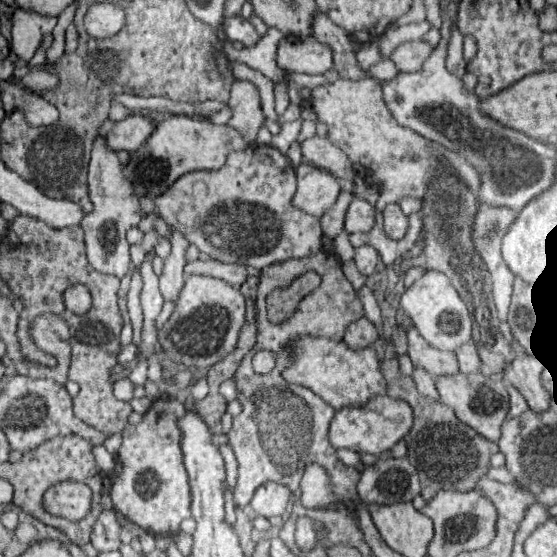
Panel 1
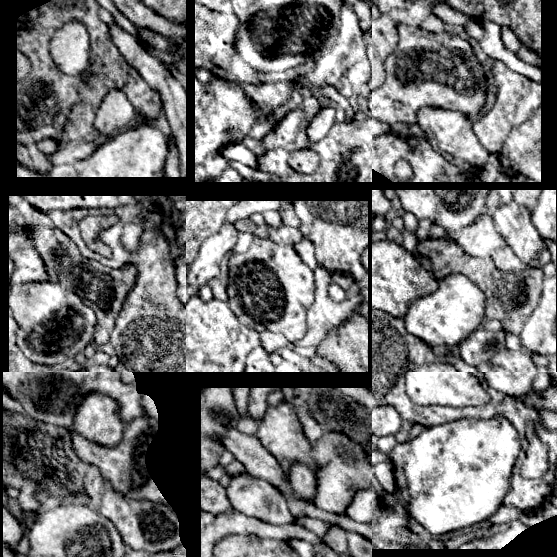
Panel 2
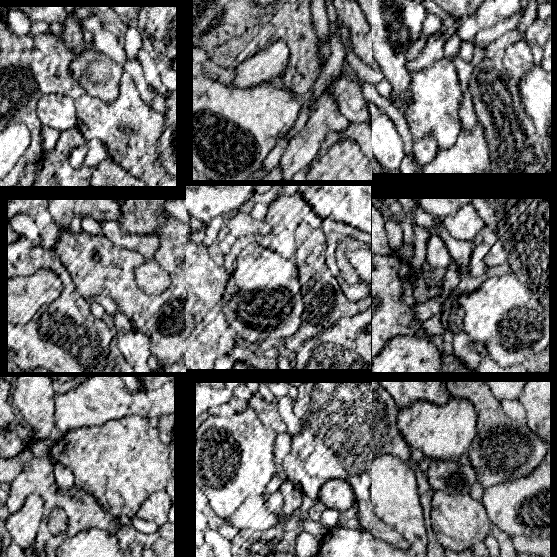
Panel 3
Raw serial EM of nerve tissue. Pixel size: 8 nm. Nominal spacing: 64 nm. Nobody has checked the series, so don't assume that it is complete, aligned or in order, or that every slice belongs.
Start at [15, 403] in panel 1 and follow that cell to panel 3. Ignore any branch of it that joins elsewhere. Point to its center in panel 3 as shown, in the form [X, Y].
[104, 399]

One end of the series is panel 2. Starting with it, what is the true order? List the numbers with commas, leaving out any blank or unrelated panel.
2, 3, 1

